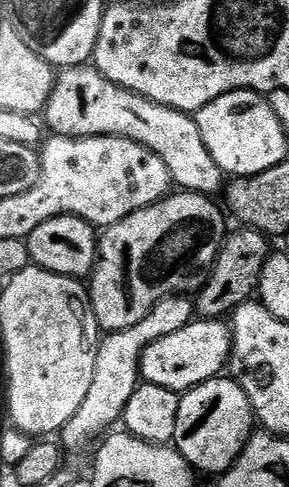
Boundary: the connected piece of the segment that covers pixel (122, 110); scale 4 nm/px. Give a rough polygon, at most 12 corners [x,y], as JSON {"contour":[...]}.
{"contour":[[95,66],[59,72],[47,126],[119,135],[166,161],[179,190],[225,186],[189,112],[151,103]]}

